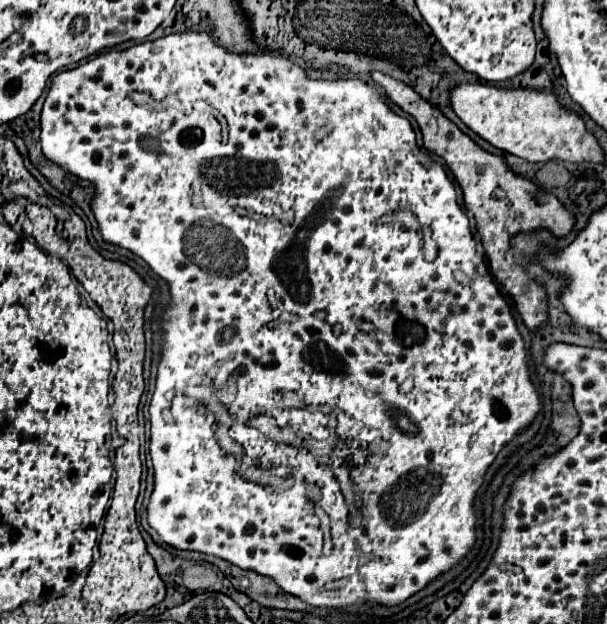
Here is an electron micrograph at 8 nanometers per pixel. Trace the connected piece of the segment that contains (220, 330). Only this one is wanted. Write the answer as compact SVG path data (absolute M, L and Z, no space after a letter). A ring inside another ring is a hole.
M180 32L180 34L170 34L170 36L162 36L162 38L158 38L158 40L154 40L154 42L142 42L142 44L136 44L136 46L132 46L132 48L128 48L128 50L122 50L122 52L120 52L120 50L108 50L108 52L102 52L102 54L98 54L98 56L96 56L96 58L92 58L92 60L88 60L88 62L84 62L84 64L80 64L80 66L76 66L76 68L72 68L72 70L64 70L64 72L60 72L60 74L58 74L58 76L54 76L54 80L52 80L52 84L50 84L50 92L48 92L48 96L46 96L46 102L44 102L44 108L42 108L42 116L40 116L40 146L42 146L42 154L44 154L44 156L46 156L46 158L48 158L48 160L50 160L50 162L54 162L54 164L56 164L56 166L60 166L60 168L62 168L62 170L64 170L64 172L68 172L68 174L72 174L72 176L76 176L76 178L80 178L80 180L88 180L88 182L92 182L92 184L94 184L94 200L92 200L92 202L90 202L90 208L92 208L92 212L94 212L94 216L96 216L96 222L98 222L98 230L100 230L100 234L102 234L102 240L104 240L104 242L108 242L108 244L116 244L116 246L122 246L122 248L128 248L128 250L130 250L130 252L132 252L132 254L136 254L136 256L138 256L138 258L142 258L142 260L144 260L144 262L146 262L146 264L148 264L148 266L150 266L150 270L152 270L152 272L154 272L154 274L158 274L158 276L160 276L160 278L162 278L162 280L166 280L166 282L168 282L168 290L170 290L170 300L168 300L168 308L170 308L170 310L166 310L166 308L164 308L164 312L162 312L162 316L160 316L160 328L162 328L162 332L164 332L164 336L162 336L162 342L160 342L160 346L162 346L162 360L160 360L160 366L158 366L158 376L156 376L156 390L154 390L154 396L152 396L152 402L150 402L150 426L152 426L152 428L150 428L150 458L152 458L152 466L154 466L154 490L152 490L152 496L150 496L150 502L148 502L148 508L146 508L146 514L148 514L148 524L150 524L150 528L152 528L152 530L156 530L156 532L158 532L158 536L160 536L160 540L162 540L162 544L166 544L166 546L170 546L170 548L176 548L176 550L194 550L194 552L200 552L200 554L208 554L208 556L216 556L216 558L222 558L222 560L226 560L226 562L230 562L230 564L232 564L232 566L236 566L236 568L240 568L240 570L252 570L252 572L256 572L256 574L260 574L260 576L266 576L266 578L270 578L270 580L274 580L274 584L276 584L276 586L278 586L278 588L280 588L280 590L282 590L282 592L286 592L286 594L292 594L292 596L296 596L296 598L300 598L300 600L302 600L302 602L306 602L306 604L310 604L310 606L316 606L316 608L346 608L346 606L354 606L354 604L374 604L374 606L398 606L398 604L402 604L402 602L404 602L404 600L408 600L408 598L410 598L410 596L414 596L414 594L416 594L416 592L420 592L420 590L422 590L422 588L424 588L424 586L426 586L426 584L430 584L430 582L432 582L432 580L436 580L436 578L438 578L438 576L440 576L440 574L444 574L444 572L448 572L448 570L450 570L450 568L454 568L454 566L456 566L456 564L458 564L458 562L462 562L462 560L464 560L464 558L466 558L466 556L468 556L468 552L470 552L470 550L472 550L472 548L474 548L474 544L476 544L476 532L474 532L474 528L476 528L476 510L474 510L474 498L476 498L476 492L478 492L478 488L480 488L480 486L482 486L482 482L484 482L484 476L486 476L486 472L488 472L488 468L490 468L490 464L492 464L492 462L494 462L494 458L496 458L496 456L498 456L498 452L500 452L500 450L502 450L502 448L504 448L504 446L506 446L506 444L508 444L508 442L512 442L512 440L514 440L514 438L516 438L516 436L518 436L518 434L522 434L522 432L524 432L524 430L526 430L526 428L528 428L528 426L530 426L530 424L532 424L532 420L534 420L534 418L536 418L536 416L538 416L538 414L540 414L540 410L542 410L542 406L540 406L540 398L538 398L538 392L536 392L536 388L534 388L534 384L532 384L532 380L530 380L530 374L528 374L528 360L526 360L526 344L524 344L524 340L522 340L522 336L520 336L520 332L518 332L518 328L516 328L516 320L514 320L514 316L512 316L512 308L510 308L510 304L508 304L508 302L506 302L506 300L504 300L504 296L502 296L502 294L500 294L500 290L498 290L498 288L496 288L496 284L494 284L494 278L492 278L492 274L490 274L490 270L488 270L488 266L486 266L486 262L484 262L484 258L482 258L482 256L480 256L480 254L478 254L478 250L476 250L476 242L474 242L474 236L472 236L472 230L470 230L470 220L468 220L468 216L466 216L466 214L464 214L464 210L462 210L462 208L460 208L460 206L458 206L458 198L456 198L456 190L454 190L454 184L452 184L452 180L450 180L450 178L448 178L448 174L446 174L446 170L444 170L444 166L442 166L442 164L440 164L440 162L438 162L438 160L434 160L434 158L432 158L432 156L430 156L430 154L428 154L428 152L422 152L422 148L420 148L420 146L418 146L418 144L416 144L416 134L414 134L414 130L412 130L412 126L410 126L410 122L408 122L408 118L404 118L404 116L398 116L398 114L396 114L396 112L392 112L392 110L390 110L390 106L388 106L388 102L386 102L386 98L384 98L384 96L382 96L382 94L380 94L380 92L376 92L376 90L374 90L374 88L372 88L372 86L368 86L368 84L366 84L366 82L362 82L362 80L360 80L360 78L334 78L334 80L326 80L326 78L320 78L320 80L316 80L316 78L308 78L308 74L306 74L306 72L304 72L304 68L302 68L302 66L298 66L298 64L294 64L294 62L290 62L290 60L288 60L288 58L282 58L282 56L274 56L274 54L266 54L266 52L262 52L262 54L234 54L234 52L228 52L228 50L226 50L226 48L222 48L222 46L220 46L220 44L218 44L218 42L216 42L216 40L214 40L214 38L212 38L212 36L210 36L210 34L206 34L206 32ZM208 380L218 380L218 382L226 382L226 380L229 380L229 381L228 381L228 383L227 383L227 384L226 384L226 385L225 385L225 386L223 386L223 387L222 387L222 388L221 388L221 389L220 389L220 390L219 390L219 391L218 391L218 392L217 392L217 395L218 395L218 397L219 397L219 399L220 399L220 401L221 401L221 403L222 403L222 404L223 404L223 405L224 405L224 406L225 406L225 407L226 407L226 408L227 408L227 409L228 409L228 411L229 411L229 412L230 412L230 414L231 414L231 415L232 415L232 416L233 416L233 417L234 417L234 420L233 420L233 422L232 422L232 424L231 424L231 426L230 426L230 429L229 429L229 436L230 436L230 437L231 437L231 438L233 438L233 439L234 439L234 440L235 440L235 441L237 441L237 442L238 442L238 443L239 443L239 444L240 444L240 445L241 445L241 446L242 446L242 447L243 447L243 449L244 449L244 456L243 456L243 461L242 461L242 464L241 464L241 466L240 466L240 469L248 469L248 467L252 467L252 466L253 466L253 467L254 467L254 466L256 466L256 462L257 462L257 466L256 466L256 467L259 467L259 482L246 482L246 480L242 480L242 478L238 478L238 476L236 476L236 472L235 472L235 468L236 468L236 466L235 466L235 464L232 464L232 458L230 458L230 456L226 456L226 454L224 454L224 452L222 452L222 448L220 448L220 446L218 446L218 440L216 440L216 432L214 432L214 416L212 416L212 414L210 414L210 412L206 412L206 410L204 410L204 406L200 406L200 404L198 404L198 402L188 402L188 404L186 404L186 406L184 406L184 414L182 414L182 416L178 416L178 414L172 414L172 412L170 412L170 418L164 418L164 410L166 410L166 408L168 408L168 410L172 410L172 400L170 400L170 402L168 402L168 400L166 400L166 394L168 394L168 392L174 392L174 394L176 394L176 392L180 392L180 388L184 388L184 386L202 386L202 384L208 384ZM262 414L264 414L264 416L270 416L270 417L273 417L273 418L274 418L274 420L275 420L275 422L276 422L276 424L277 424L277 426L278 426L278 427L279 427L279 428L280 428L280 429L284 429L284 432L285 432L285 434L288 434L288 436L289 436L289 437L284 437L284 442L285 442L285 441L286 441L286 440L291 440L291 444L292 444L292 445L288 445L288 444L276 444L276 443L275 443L275 442L273 442L273 441L272 441L272 440L270 440L270 439L268 439L268 438L267 438L267 437L266 437L266 436L265 436L265 435L263 435L263 434L262 434L262 433L261 433L261 432L260 432L260 431L258 431L258 430L257 430L257 428L256 428L256 427L254 427L254 426L252 426L252 425L248 425L248 424L247 424L247 420L248 420L248 419L249 419L249 418L252 418L252 417L254 417L254 416L262 416ZM329 437L330 437L330 439L341 439L341 440L343 440L343 441L344 441L344 442L345 442L345 443L346 443L346 446L334 446L334 447L333 447L333 450L332 450L332 451L327 451L327 453L324 453L324 455L323 455L323 456L322 456L322 457L321 457L321 458L320 458L320 459L318 459L318 458L316 458L316 457L315 457L315 456L314 456L314 455L313 455L313 453L312 453L312 450L311 450L311 449L310 449L310 441L308 441L308 440L310 440L310 439L314 439L314 440L316 440L316 441L317 441L317 442L322 442L322 441L326 441L326 440L327 440L327 439L328 439L328 438L329 438ZM297 445L301 445L301 446L302 446L302 447L303 447L303 462L296 462L296 464L297 464L297 465L295 465L295 464L294 464L294 462L295 462L295 460L296 460L296 459L294 459L294 458L296 458L296 456L297 456L297 454L298 454L298 450L300 450L300 449L298 449L298 448L297 448ZM341 467L345 467L345 470L344 470L344 471L346 471L346 467L348 467L348 468L349 468L349 470L350 470L350 477L351 477L351 479L352 479L352 482L353 482L353 483L354 483L354 488L353 488L353 490L354 490L354 492L355 492L355 494L356 494L356 497L357 497L357 498L359 498L359 499L360 499L360 502L359 502L359 503L358 503L358 505L357 505L357 506L358 506L358 509L359 509L359 510L360 510L360 512L361 512L361 514L362 514L362 523L361 523L361 526L359 526L359 527L357 527L357 528L351 528L351 527L350 527L350 525L349 525L349 520L350 520L350 514L349 514L349 510L348 510L348 506L347 506L347 504L346 504L346 502L345 502L345 499L344 499L344 496L343 496L343 493L342 493L342 491L341 491L341 486L340 486L340 483L339 483L339 480L338 480L338 479L337 479L337 477L336 477L336 476L335 476L335 475L334 475L334 470L340 470L340 471L342 471L342 470L341 470ZM279 469L280 469L280 471L281 471L281 472L282 472L282 470L283 470L283 476L284 476L284 477L287 477L287 476L289 476L289 475L292 475L292 476L293 476L293 477L295 477L295 478L296 478L296 479L297 479L297 480L296 480L296 481L295 481L295 482L294 482L294 485L293 485L293 487L292 487L292 488L291 488L291 490L274 490L274 474L275 474L275 473L274 473L274 470L278 470L278 471L279 471Z

